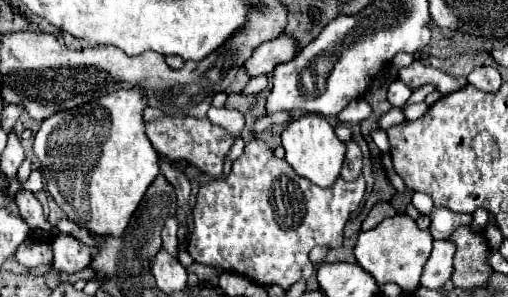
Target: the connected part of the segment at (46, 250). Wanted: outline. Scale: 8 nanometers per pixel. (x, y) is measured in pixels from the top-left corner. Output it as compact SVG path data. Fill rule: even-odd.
M28 239L28 241L22 243L22 247L18 247L16 259L22 265L30 267L30 269L34 269L38 265L50 264L53 259L52 246L48 241L32 241L32 239Z

